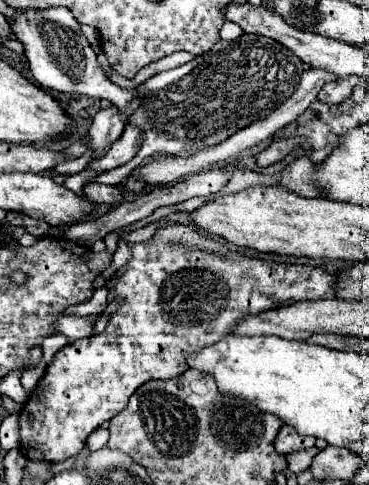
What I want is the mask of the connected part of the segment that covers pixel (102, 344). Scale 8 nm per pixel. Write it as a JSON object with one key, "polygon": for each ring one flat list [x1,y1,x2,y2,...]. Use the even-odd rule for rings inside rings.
{"polygon":[[174,224,174,226,168,226,168,228,158,228,158,232,154,234,154,238,142,242,142,244,130,244,132,248,132,260,126,264,126,270,118,276,116,280,116,298,122,298,124,304,120,306,118,312,114,312,110,316,110,322,106,326,104,332,92,336,92,338,82,338,82,340,76,340,72,344,68,344,66,348,62,348,60,352,56,352,54,360,48,364,42,380,38,382,38,386,34,388,32,396,26,400,26,404,22,406,22,412,20,412,20,452,28,458,28,460,44,460,44,462,62,462,62,460,68,460,76,454,80,454,86,446,86,438,90,432,94,432,98,426,102,426,106,420,112,420,118,412,122,412,130,400,130,396,134,394,134,390,138,386,142,386,144,382,152,380,152,378,174,378,174,376,180,376,182,372,188,370,188,364,186,364,186,354,196,354,200,352,202,348,210,346,210,344,216,344,220,338,224,338,230,328,234,328,236,320,248,316,248,314,260,314,260,312,266,312,272,308,272,304,278,304,278,302,302,302,302,300,320,300,320,299,332,299,335,298,334,286,336,284,336,277,320,268,310,268,310,266,302,266,302,264,274,264,274,262,264,262,264,260,254,260,254,258,246,258,238,252,232,252,228,250,226,246,222,246,220,242,214,242,214,240,208,240,204,236,200,236,194,228,190,226,180,226,180,224]]}

